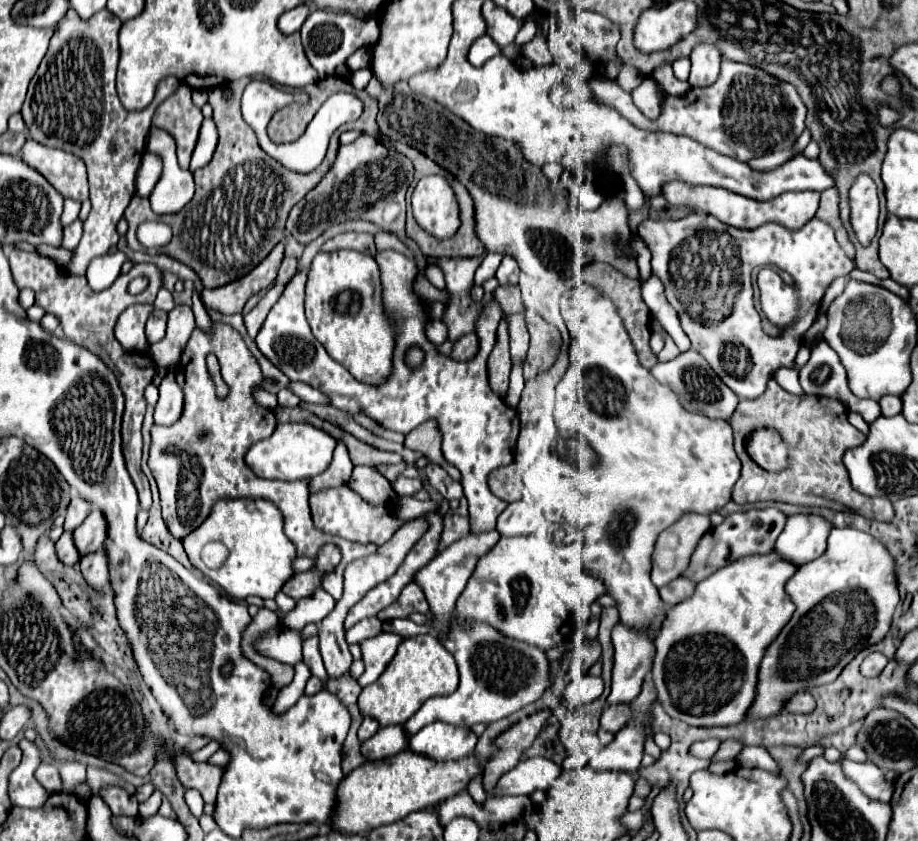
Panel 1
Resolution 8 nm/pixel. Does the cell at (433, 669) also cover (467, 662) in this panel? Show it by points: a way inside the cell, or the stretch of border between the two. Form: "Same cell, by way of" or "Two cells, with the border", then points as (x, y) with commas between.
Two cells, with the border (402, 725), (410, 717), (413, 717), (428, 699), (451, 695), (458, 688), (459, 671), (454, 656), (444, 647), (444, 644)

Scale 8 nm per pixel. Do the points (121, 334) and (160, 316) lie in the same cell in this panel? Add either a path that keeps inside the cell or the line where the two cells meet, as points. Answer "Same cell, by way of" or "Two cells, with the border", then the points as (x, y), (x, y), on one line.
Two cells, with the border (149, 346), (145, 338), (145, 324), (147, 323), (147, 320), (150, 318), (150, 315), (152, 314), (152, 311), (155, 308)

